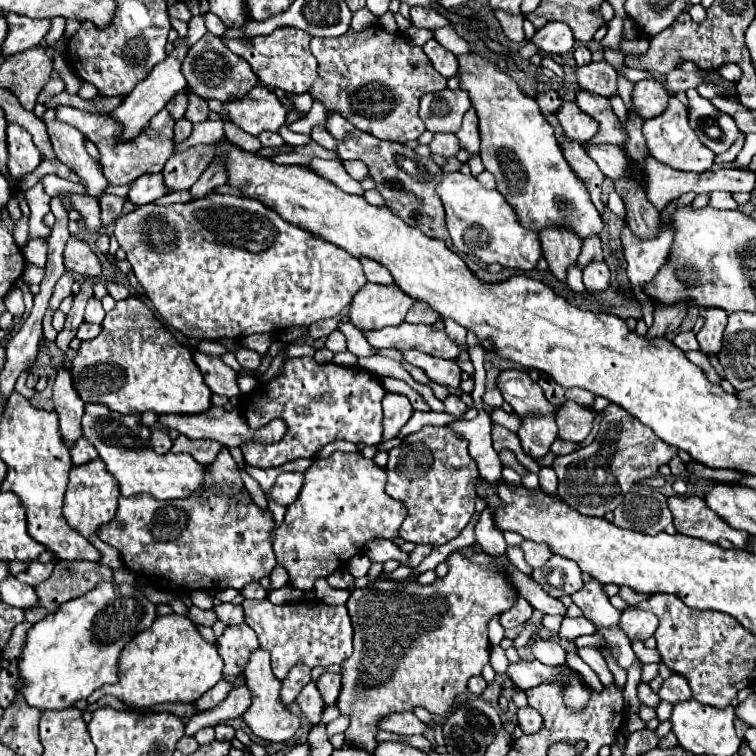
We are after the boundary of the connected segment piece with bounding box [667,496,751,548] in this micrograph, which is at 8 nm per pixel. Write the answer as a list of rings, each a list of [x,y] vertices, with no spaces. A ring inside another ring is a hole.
[[[673,496],[667,502],[671,514],[673,514],[673,524],[679,534],[701,538],[707,542],[717,542],[721,538],[733,542],[737,548],[745,548],[749,542],[751,534],[745,534],[741,530],[733,530],[723,522],[707,504],[703,498],[695,496]]]

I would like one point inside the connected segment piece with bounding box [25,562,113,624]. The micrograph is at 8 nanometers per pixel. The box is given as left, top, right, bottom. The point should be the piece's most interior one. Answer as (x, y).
(69, 580)

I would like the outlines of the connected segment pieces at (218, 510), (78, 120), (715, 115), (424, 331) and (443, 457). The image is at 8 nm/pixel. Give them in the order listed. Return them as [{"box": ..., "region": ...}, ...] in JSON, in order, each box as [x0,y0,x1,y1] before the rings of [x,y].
[{"box":[99,448,277,592],"region":[[[221,448],[217,458],[207,466],[209,474],[195,496],[183,500],[161,502],[153,496],[131,496],[119,498],[119,508],[115,520],[99,526],[99,538],[117,548],[123,564],[133,572],[143,572],[151,578],[163,578],[173,592],[181,590],[223,590],[235,588],[241,590],[245,584],[253,580],[261,580],[269,576],[275,568],[277,560],[273,554],[271,530],[275,526],[273,514],[269,510],[261,510],[257,504],[241,504],[239,494],[245,490],[245,484],[239,474],[237,462],[231,458],[227,448]]]},{"box":[56,106,175,186],"region":[[[58,106],[56,110],[57,118],[61,118],[61,122],[75,126],[87,140],[91,140],[97,146],[97,150],[101,152],[103,174],[105,174],[107,182],[111,182],[115,186],[135,182],[141,174],[161,172],[165,162],[175,152],[175,148],[173,148],[173,124],[175,124],[175,120],[171,118],[171,114],[167,110],[161,110],[157,116],[153,116],[153,120],[139,132],[139,136],[125,140],[125,142],[121,138],[123,126],[117,120],[113,120],[111,114],[107,114],[107,112],[85,112],[85,110],[67,106]]]},{"box":[685,89,739,154],"region":[[[696,89],[685,92],[691,104],[689,124],[697,138],[715,154],[721,154],[733,146],[739,130],[729,114],[719,112],[707,98],[701,98]]]},{"box":[361,322,469,358],"region":[[[401,322],[397,326],[385,326],[381,330],[361,330],[367,342],[375,348],[395,348],[395,350],[421,350],[425,354],[437,356],[437,358],[457,358],[461,350],[465,348],[469,352],[469,346],[461,346],[455,340],[451,340],[445,330],[437,330],[431,324],[409,324]]]},{"box":[385,426,479,548],"region":[[[425,426],[389,450],[385,492],[399,500],[407,516],[399,528],[399,538],[433,548],[457,538],[475,512],[475,480],[479,478],[477,462],[467,452],[467,440],[457,436],[449,426]]]}]

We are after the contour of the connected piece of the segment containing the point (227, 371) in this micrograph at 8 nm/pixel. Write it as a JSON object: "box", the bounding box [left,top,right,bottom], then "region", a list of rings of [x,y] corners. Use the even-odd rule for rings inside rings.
{"box":[193,352,239,398],"region":[[[193,352],[193,358],[197,362],[197,366],[201,368],[203,376],[205,376],[205,384],[211,388],[213,394],[221,394],[227,398],[239,396],[239,386],[237,386],[237,372],[233,368],[229,368],[221,356],[211,356],[211,354],[203,354],[203,352]]]}

